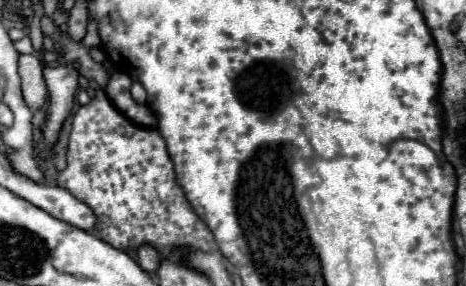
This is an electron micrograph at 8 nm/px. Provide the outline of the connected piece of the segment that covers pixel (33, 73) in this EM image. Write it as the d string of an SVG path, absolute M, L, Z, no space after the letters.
M20 55L18 71L22 77L22 95L26 105L36 111L46 103L46 85L42 79L42 63L36 55Z

